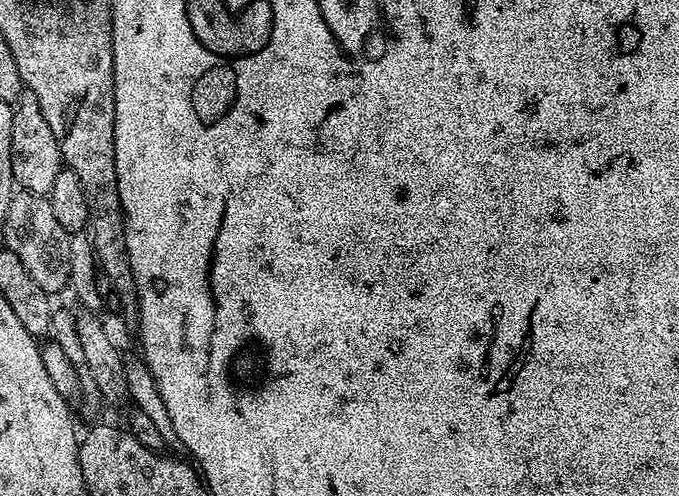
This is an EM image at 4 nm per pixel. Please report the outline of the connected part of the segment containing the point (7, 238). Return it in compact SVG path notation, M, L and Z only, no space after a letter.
M17 191L12 197L12 205L6 214L6 226L2 229L3 243L22 261L22 266L30 270L30 278L42 286L49 294L65 291L70 278L70 242L72 236L62 230L47 197L33 192Z

